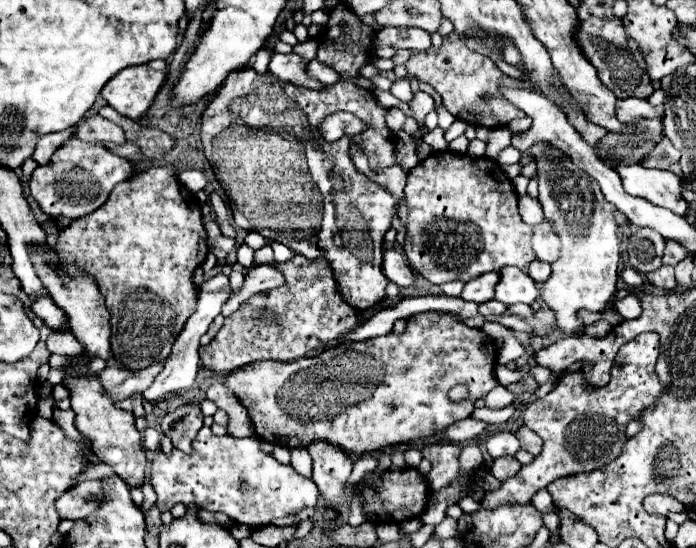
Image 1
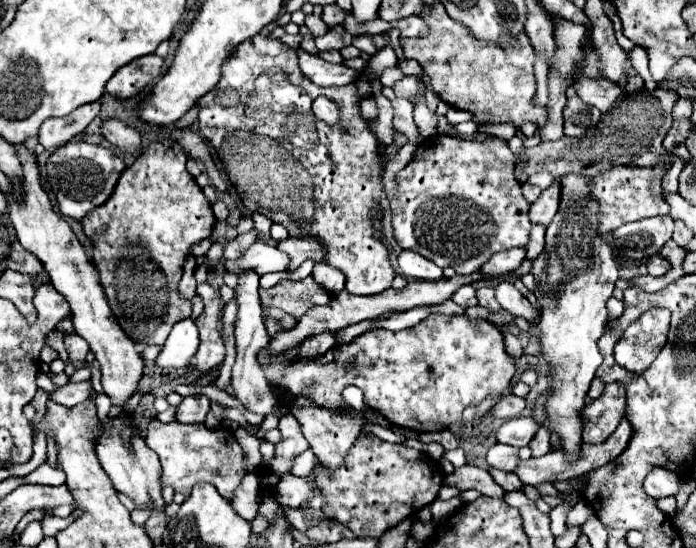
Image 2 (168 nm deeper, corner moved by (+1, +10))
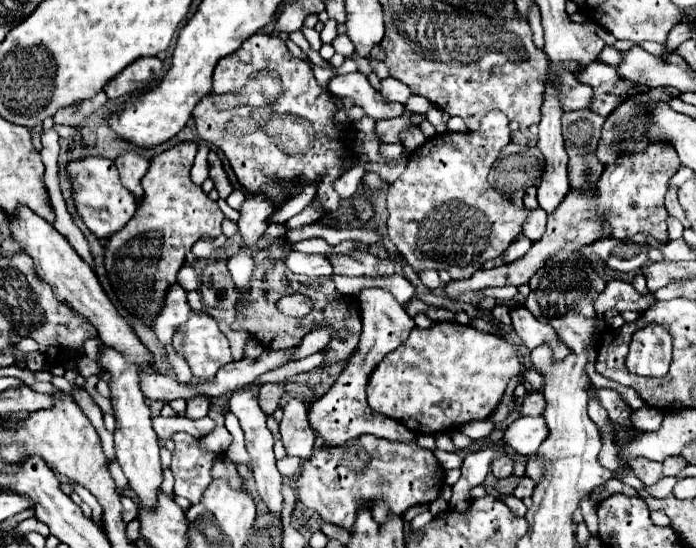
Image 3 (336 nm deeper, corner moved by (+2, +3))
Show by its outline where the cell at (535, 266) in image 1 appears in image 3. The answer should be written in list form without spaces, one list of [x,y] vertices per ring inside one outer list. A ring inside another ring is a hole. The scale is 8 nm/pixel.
[[[534,209],[530,215],[530,221],[526,221],[524,235],[530,237],[532,243],[536,243],[538,237],[542,237],[544,229],[546,229],[546,213],[542,213],[542,209]]]

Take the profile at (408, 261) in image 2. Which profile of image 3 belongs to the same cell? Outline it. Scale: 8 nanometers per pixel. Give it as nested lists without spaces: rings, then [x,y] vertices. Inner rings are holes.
[[[422,269],[422,271],[418,271],[416,275],[418,275],[418,279],[420,279],[428,289],[438,289],[438,287],[442,287],[442,281],[440,281],[440,277],[438,277],[438,271],[434,271],[434,269]]]

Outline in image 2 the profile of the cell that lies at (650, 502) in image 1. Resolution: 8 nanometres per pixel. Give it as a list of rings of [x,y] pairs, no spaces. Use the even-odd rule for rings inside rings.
[[[651,470],[645,478],[645,492],[651,498],[661,498],[661,496],[675,496],[679,490],[679,478],[677,474],[671,474],[671,470]]]

